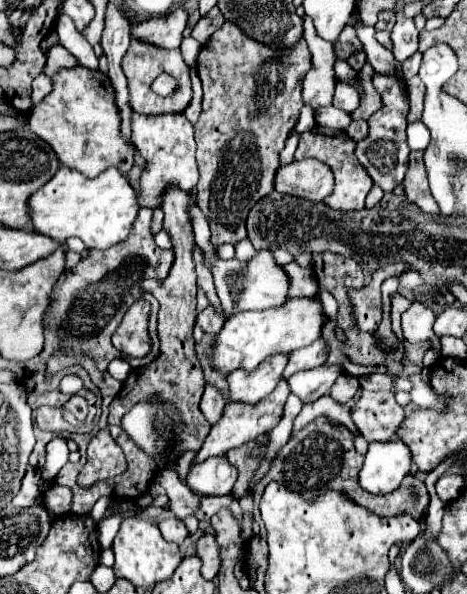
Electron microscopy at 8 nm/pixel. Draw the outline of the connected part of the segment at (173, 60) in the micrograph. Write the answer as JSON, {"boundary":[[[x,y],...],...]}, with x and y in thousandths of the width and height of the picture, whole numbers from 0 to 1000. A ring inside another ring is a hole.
{"boundary":[[[281,69],[276,86],[263,96],[263,123],[276,136],[276,153],[281,153],[281,177],[293,190],[310,190],[310,194],[340,194],[340,190],[392,190],[409,170],[409,133],[405,133],[405,113],[392,103],[392,93],[383,82],[340,82],[315,72],[298,72],[298,69]],[[345,123],[366,123],[388,143],[379,150],[375,160],[366,163],[340,163],[323,153],[323,140],[336,133],[336,126]]]}

